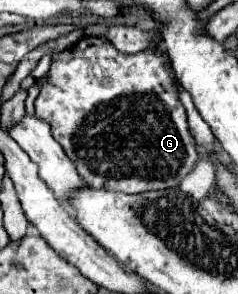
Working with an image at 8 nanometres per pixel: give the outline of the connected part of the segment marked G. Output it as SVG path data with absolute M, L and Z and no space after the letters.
M82 37L70 49L52 55L46 81L34 101L34 115L50 125L52 137L74 161L78 175L92 189L112 189L126 195L176 187L200 161L188 131L186 111L178 97L178 81L166 65L166 49L156 47L136 55L120 53L102 37Z

